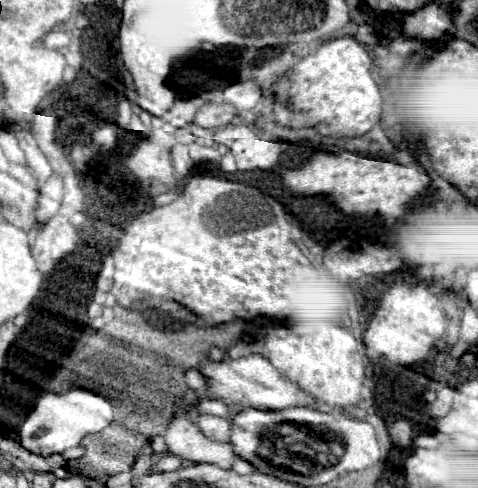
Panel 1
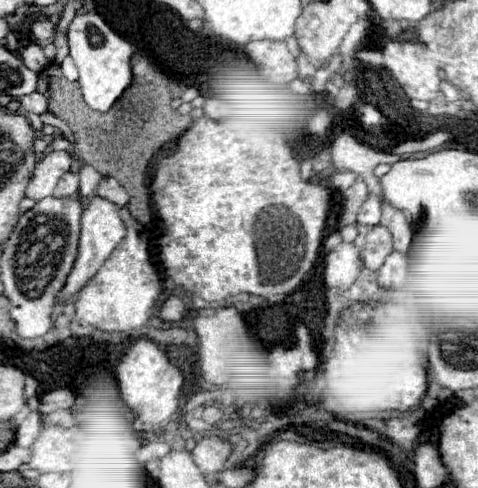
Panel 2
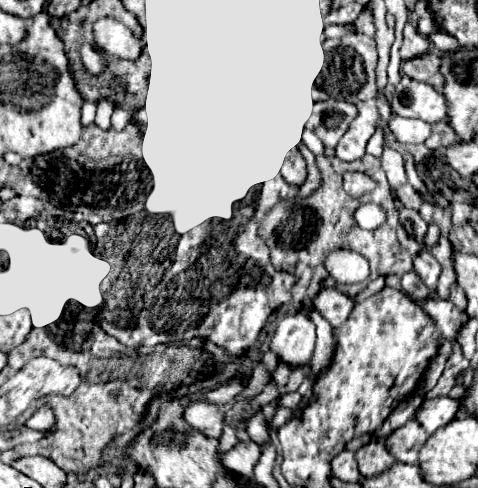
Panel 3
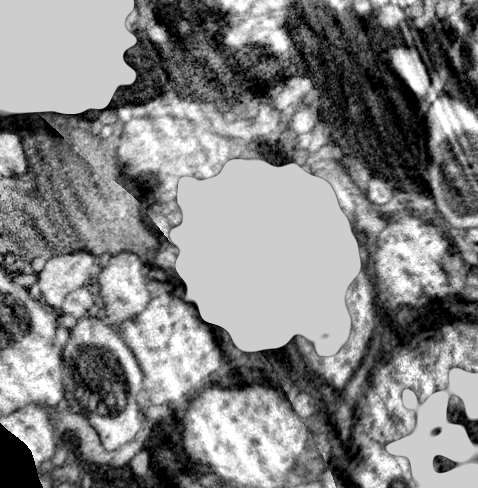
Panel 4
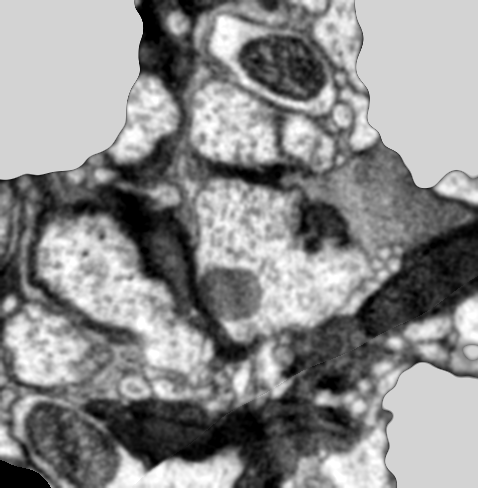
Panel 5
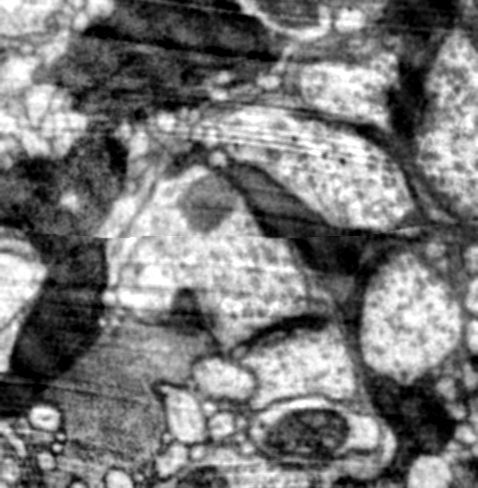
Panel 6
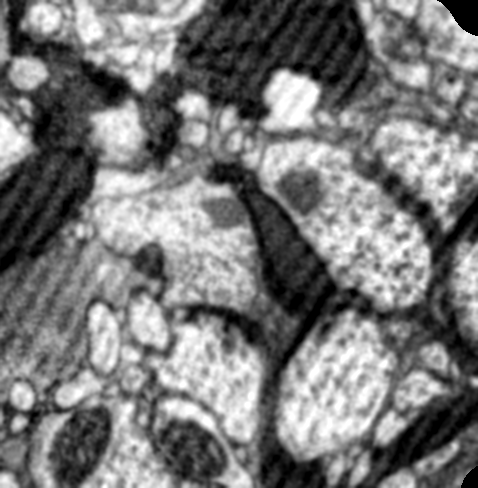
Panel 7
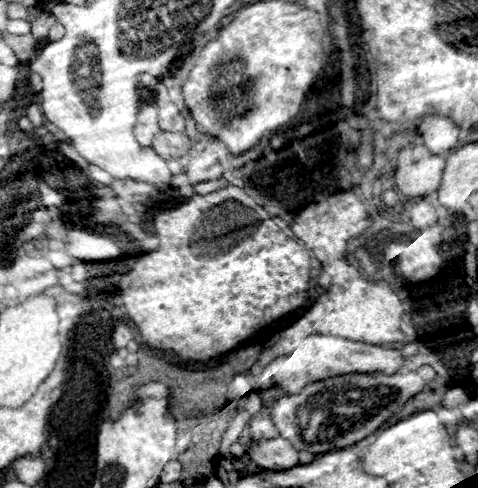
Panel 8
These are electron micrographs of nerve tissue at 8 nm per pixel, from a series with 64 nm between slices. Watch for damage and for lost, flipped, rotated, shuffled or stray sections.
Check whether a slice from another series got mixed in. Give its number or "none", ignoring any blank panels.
3

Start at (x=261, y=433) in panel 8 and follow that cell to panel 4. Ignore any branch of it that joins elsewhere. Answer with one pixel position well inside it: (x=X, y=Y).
(x=78, y=303)

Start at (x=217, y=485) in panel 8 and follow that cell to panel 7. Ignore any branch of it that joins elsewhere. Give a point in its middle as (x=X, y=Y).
(x=22, y=397)

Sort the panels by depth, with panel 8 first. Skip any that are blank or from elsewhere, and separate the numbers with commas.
8, 2, 1, 5, 4, 6, 7

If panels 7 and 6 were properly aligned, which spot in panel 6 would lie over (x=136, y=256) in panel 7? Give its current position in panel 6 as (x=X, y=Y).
(x=173, y=318)

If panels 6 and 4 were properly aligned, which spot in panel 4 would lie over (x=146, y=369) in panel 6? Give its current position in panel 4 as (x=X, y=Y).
(x=95, y=209)

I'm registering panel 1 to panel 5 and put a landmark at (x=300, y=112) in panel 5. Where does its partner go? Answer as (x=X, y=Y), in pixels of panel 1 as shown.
(x=269, y=411)

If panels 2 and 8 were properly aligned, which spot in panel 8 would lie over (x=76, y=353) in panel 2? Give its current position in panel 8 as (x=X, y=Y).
(x=434, y=327)

